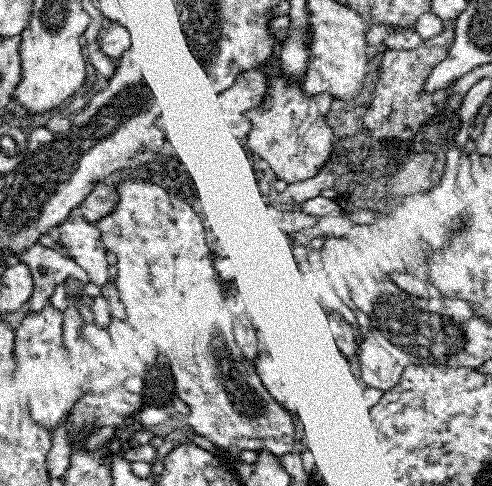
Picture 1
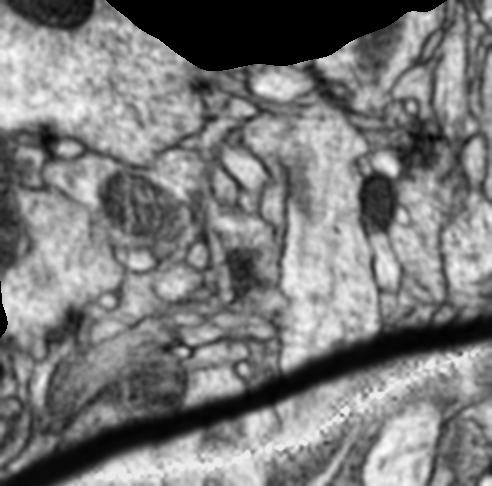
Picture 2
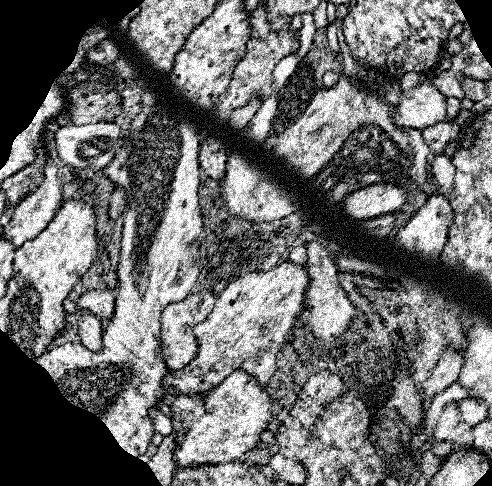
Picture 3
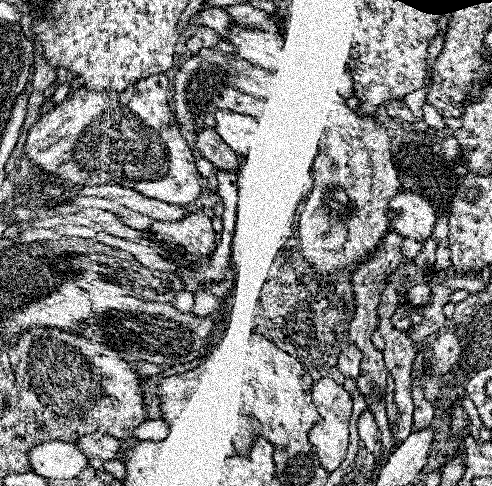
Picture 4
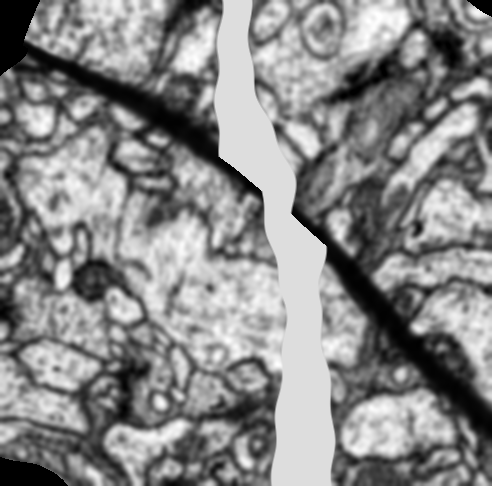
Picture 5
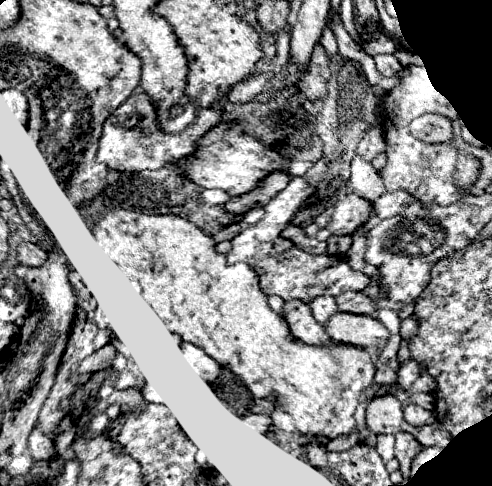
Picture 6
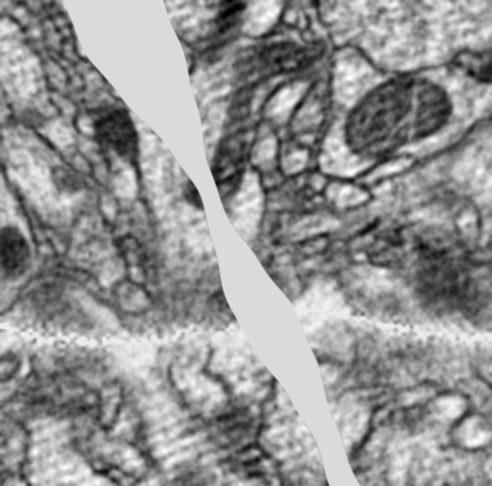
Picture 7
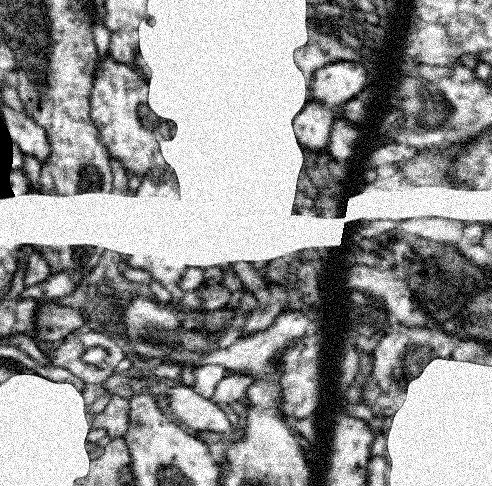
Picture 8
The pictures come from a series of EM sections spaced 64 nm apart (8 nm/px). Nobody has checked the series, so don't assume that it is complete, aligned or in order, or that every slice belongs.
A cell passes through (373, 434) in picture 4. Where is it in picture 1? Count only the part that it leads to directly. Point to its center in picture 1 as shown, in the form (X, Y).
(105, 68)

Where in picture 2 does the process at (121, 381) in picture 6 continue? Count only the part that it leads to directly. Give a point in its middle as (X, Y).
(391, 309)

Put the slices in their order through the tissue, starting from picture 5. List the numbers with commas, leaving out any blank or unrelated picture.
5, 6, 2, 1, 3, 7, 8, 4

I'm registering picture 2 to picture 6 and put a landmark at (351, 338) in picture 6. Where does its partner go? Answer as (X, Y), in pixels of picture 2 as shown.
(248, 154)

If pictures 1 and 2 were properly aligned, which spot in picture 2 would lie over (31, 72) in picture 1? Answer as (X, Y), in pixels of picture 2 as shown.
(422, 453)

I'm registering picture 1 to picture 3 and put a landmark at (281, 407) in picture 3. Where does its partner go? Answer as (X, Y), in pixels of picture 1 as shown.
(359, 82)

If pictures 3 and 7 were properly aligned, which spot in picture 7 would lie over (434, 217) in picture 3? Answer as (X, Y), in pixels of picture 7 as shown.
(346, 61)

